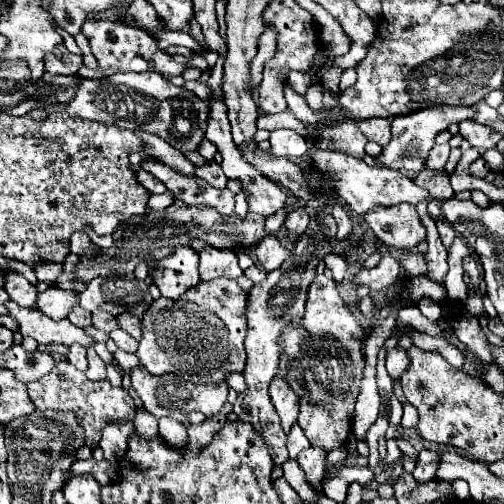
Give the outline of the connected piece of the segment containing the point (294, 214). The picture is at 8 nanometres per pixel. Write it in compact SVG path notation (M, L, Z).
M294 208L286 214L286 222L284 228L288 230L288 234L292 234L292 238L300 236L308 226L308 214L302 208Z

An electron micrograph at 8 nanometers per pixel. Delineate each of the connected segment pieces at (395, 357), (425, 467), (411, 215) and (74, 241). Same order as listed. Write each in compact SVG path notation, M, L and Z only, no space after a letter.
M398 348L390 350L388 356L386 356L386 370L388 370L390 378L394 378L394 380L400 378L400 374L406 368L408 368L408 354L406 354L406 350L398 350Z
M420 450L420 452L418 452L416 468L414 468L414 472L412 472L414 480L416 480L418 484L426 484L426 482L434 480L436 466L438 466L438 454L432 452L432 450Z
M402 202L400 206L376 206L372 214L364 214L366 224L384 246L394 250L412 250L426 238L416 208Z
M74 232L68 242L68 248L76 256L92 256L96 250L96 246L90 242L90 238L84 232Z

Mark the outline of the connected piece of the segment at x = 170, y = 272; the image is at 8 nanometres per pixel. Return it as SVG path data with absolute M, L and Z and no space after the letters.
M176 246L168 258L150 260L150 276L166 298L182 296L188 286L198 284L198 254L192 248Z

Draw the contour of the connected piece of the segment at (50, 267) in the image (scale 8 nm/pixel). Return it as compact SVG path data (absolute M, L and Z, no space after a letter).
M38 262L38 264L32 264L32 270L37 279L50 285L56 281L57 277L62 271L61 264L54 262Z

